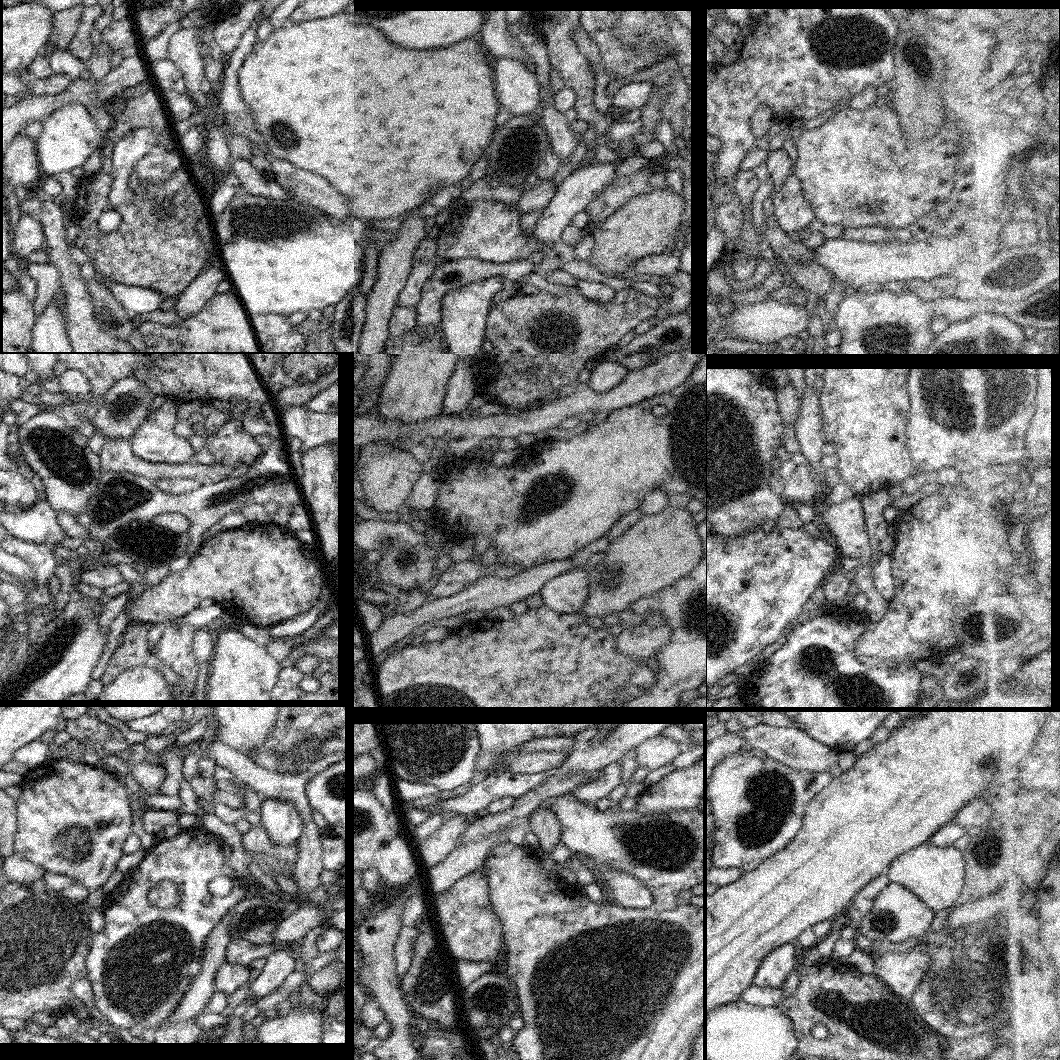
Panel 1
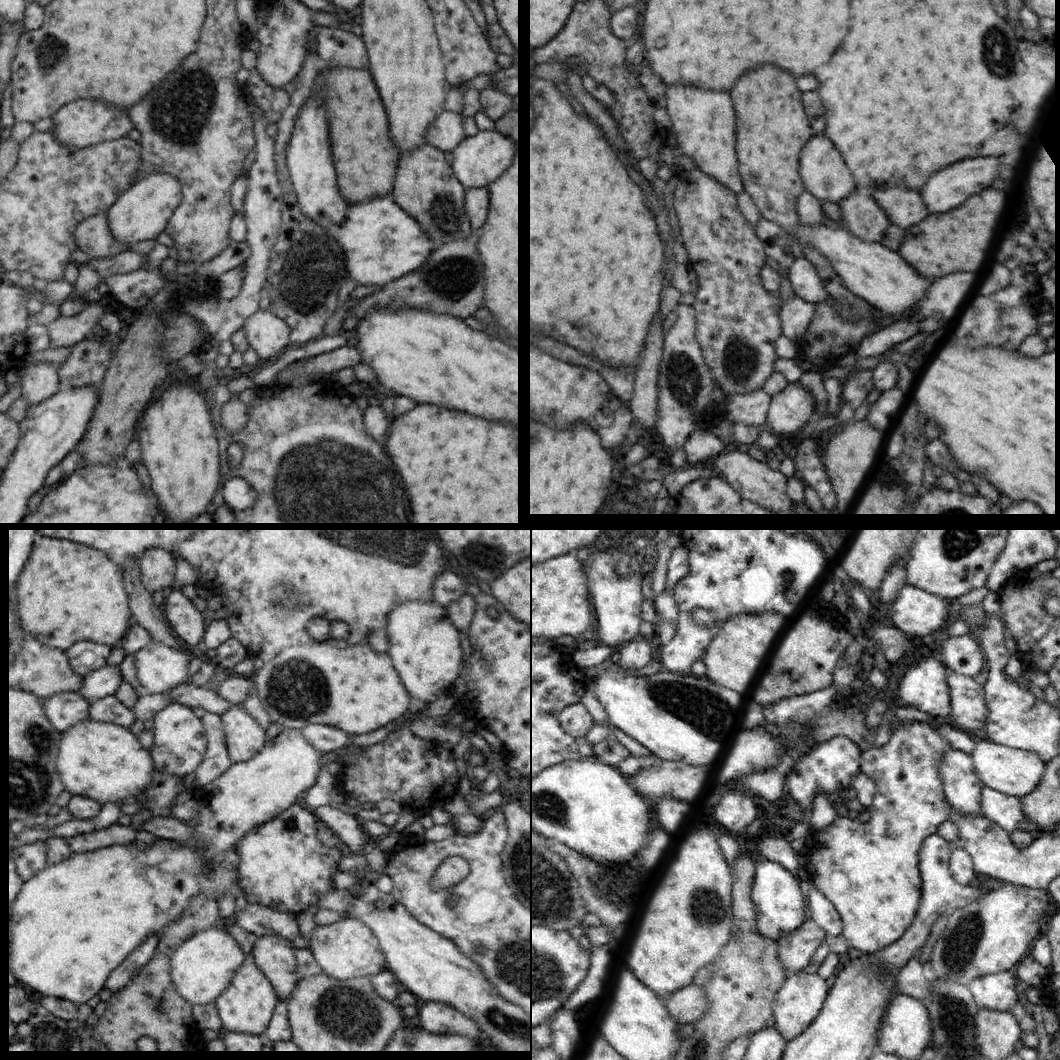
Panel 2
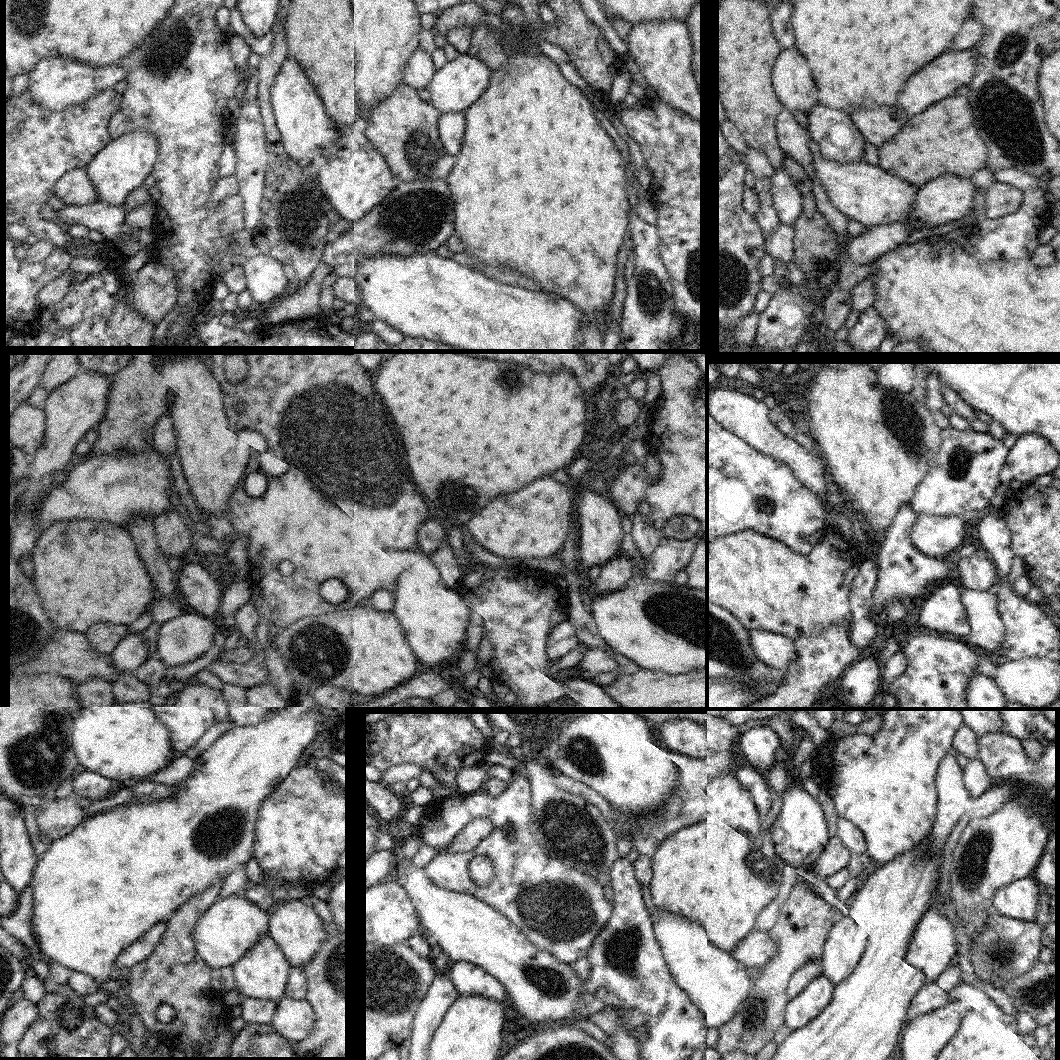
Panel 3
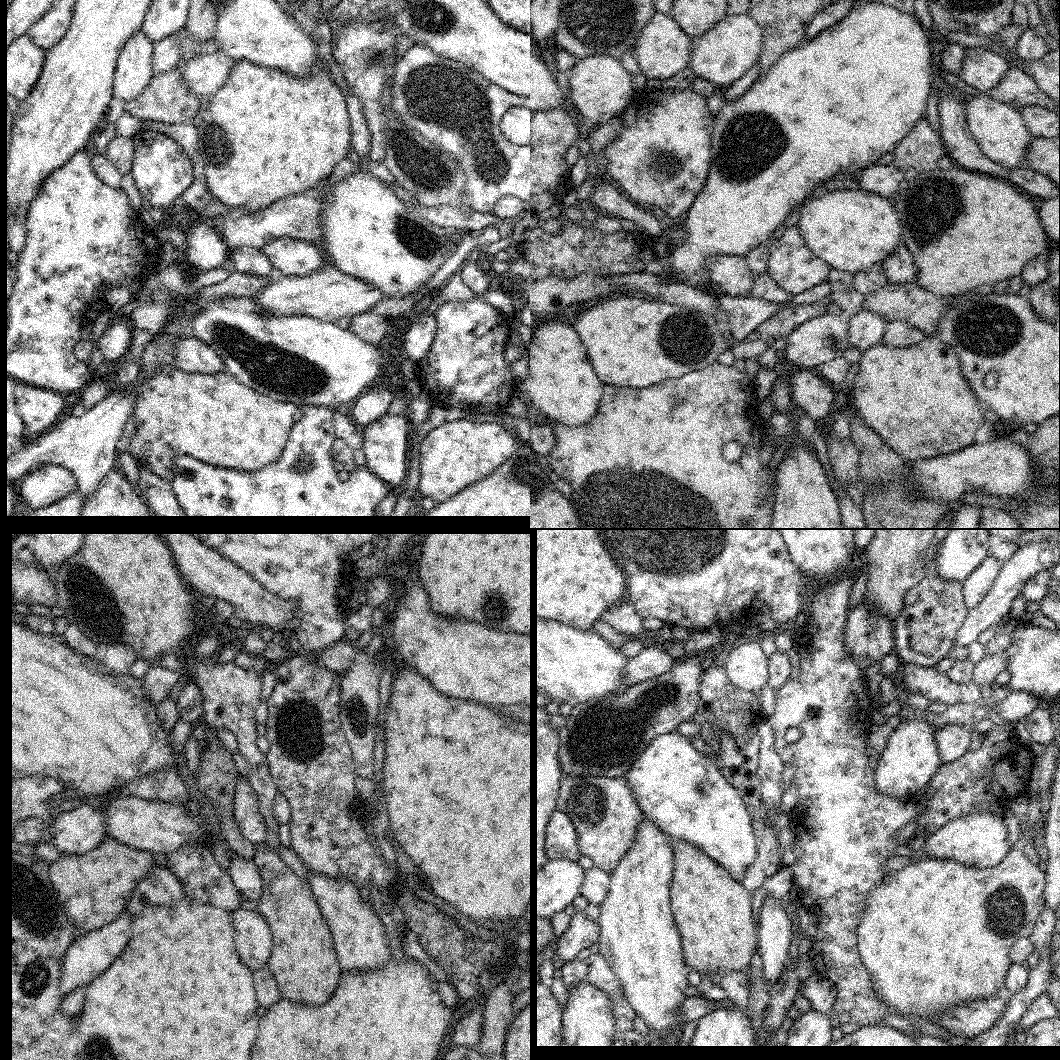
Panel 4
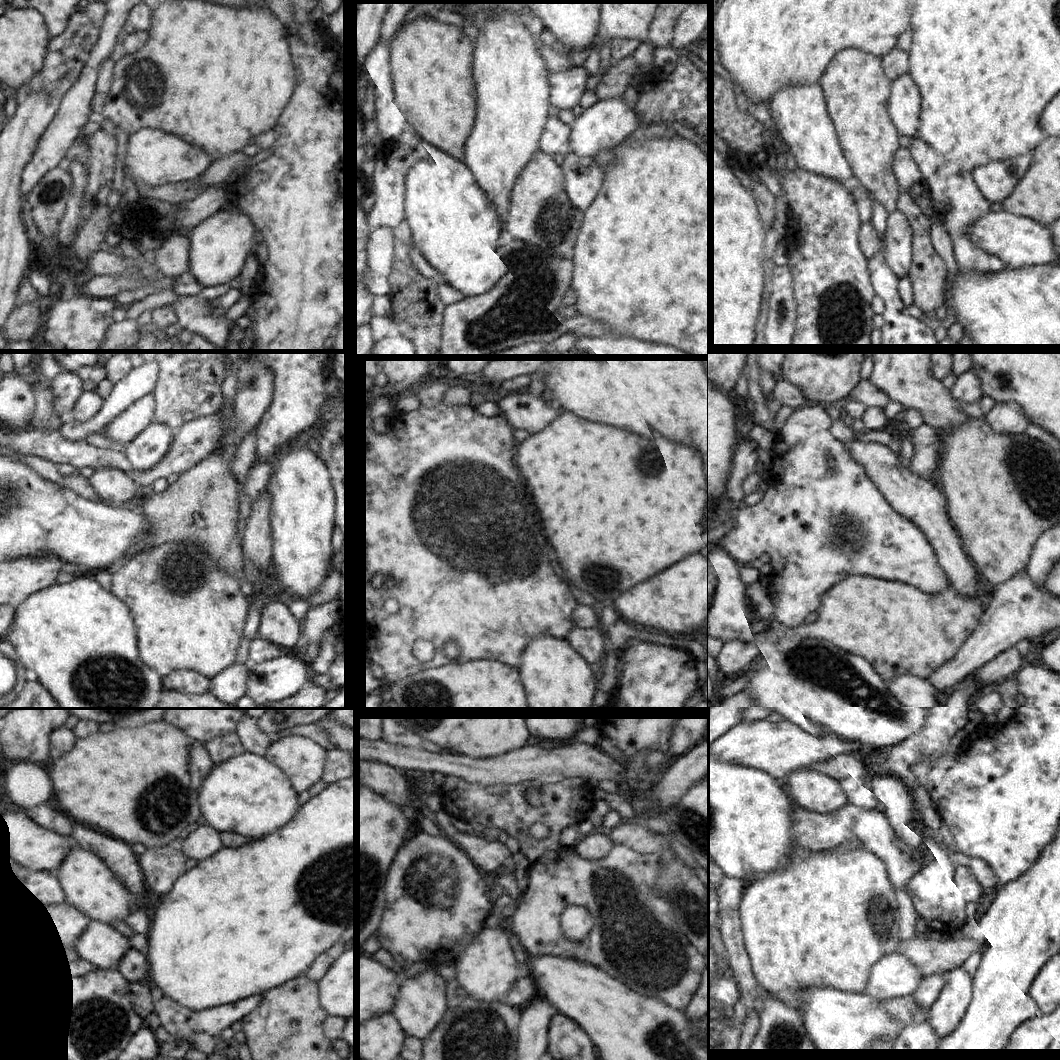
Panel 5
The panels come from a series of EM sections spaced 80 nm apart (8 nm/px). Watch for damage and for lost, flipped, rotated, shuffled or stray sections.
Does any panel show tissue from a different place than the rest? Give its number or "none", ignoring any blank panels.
1

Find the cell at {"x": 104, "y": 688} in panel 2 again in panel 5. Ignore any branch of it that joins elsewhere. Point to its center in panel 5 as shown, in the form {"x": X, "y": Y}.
{"x": 231, "y": 687}

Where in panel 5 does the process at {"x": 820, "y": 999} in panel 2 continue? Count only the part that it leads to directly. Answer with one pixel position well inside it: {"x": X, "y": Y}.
{"x": 946, "y": 1015}

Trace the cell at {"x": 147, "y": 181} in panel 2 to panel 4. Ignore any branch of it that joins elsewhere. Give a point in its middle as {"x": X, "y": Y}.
{"x": 905, "y": 766}

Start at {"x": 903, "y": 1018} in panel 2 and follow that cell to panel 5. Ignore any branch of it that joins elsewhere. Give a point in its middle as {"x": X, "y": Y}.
{"x": 1059, "y": 979}

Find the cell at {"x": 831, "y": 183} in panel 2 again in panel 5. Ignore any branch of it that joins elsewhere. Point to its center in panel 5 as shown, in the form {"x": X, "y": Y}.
{"x": 905, "y": 101}

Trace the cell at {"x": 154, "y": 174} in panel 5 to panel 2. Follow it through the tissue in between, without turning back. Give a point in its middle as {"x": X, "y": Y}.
{"x": 84, "y": 123}

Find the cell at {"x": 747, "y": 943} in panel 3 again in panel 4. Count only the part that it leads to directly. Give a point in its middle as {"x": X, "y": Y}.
{"x": 203, "y": 74}

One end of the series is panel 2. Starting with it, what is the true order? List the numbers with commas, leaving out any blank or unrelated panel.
2, 3, 4, 5

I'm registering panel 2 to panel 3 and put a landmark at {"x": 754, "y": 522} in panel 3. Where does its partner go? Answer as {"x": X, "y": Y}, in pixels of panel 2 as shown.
{"x": 780, "y": 609}

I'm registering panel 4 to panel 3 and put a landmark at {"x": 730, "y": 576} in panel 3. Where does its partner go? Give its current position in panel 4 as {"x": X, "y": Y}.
{"x": 262, "y": 428}

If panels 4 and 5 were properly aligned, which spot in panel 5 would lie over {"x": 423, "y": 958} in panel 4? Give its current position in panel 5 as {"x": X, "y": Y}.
{"x": 735, "y": 79}

